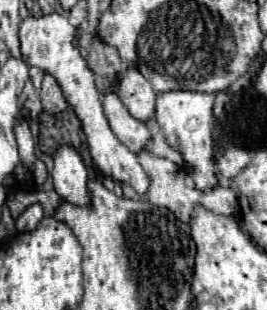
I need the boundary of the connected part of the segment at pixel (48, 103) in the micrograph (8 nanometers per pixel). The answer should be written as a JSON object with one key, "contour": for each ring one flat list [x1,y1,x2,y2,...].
{"contour":[[46,75,44,81,42,81,42,91,40,91,40,97,42,97,42,107,46,113,62,113,66,111,68,103,56,83,56,79,52,75]]}

